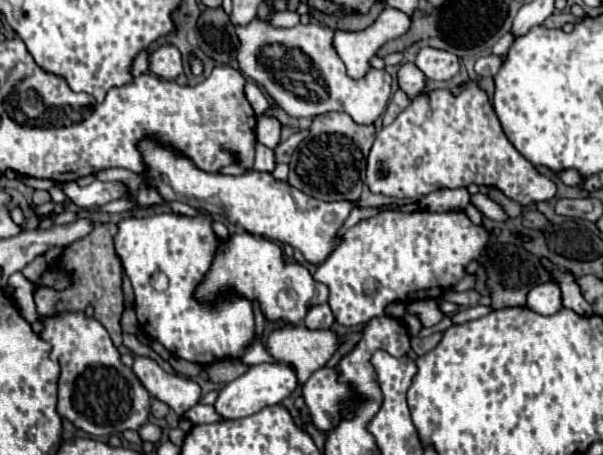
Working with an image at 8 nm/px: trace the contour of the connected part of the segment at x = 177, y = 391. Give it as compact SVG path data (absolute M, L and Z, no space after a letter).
M136 356L132 370L142 386L150 392L150 396L168 404L178 416L182 416L200 400L200 386L194 380L168 374L150 358Z

